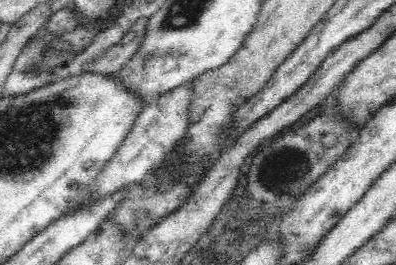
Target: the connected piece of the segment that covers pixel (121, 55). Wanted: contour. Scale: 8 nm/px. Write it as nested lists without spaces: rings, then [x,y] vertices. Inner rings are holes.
[[[148,17],[138,18],[132,24],[132,28],[120,38],[120,42],[106,48],[100,58],[90,60],[84,68],[80,68],[80,73],[94,71],[102,73],[102,75],[109,75],[118,72],[138,52],[138,48],[146,36],[146,22],[148,22]]]

